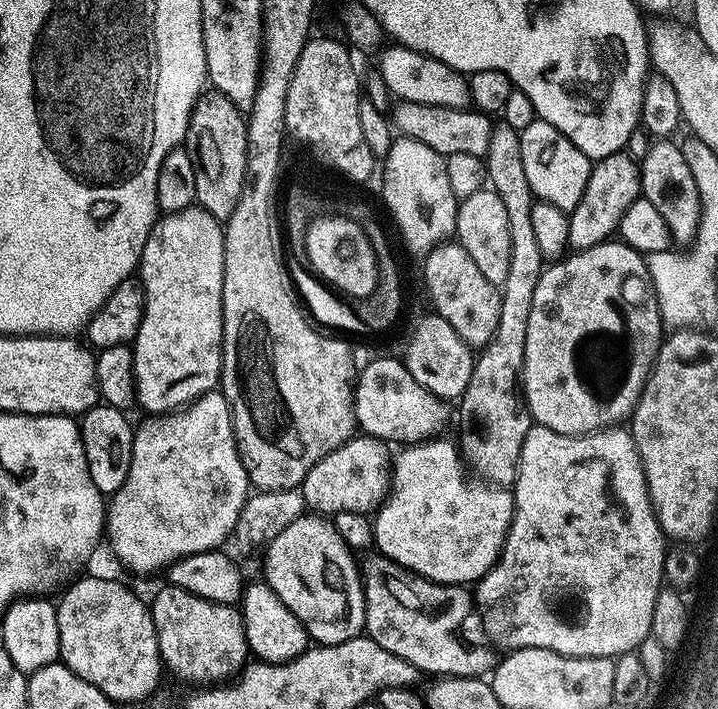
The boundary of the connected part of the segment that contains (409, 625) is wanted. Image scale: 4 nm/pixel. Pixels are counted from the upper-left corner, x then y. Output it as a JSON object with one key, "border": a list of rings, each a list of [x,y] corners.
{"border":[[[387,558],[375,559],[362,568],[364,627],[369,640],[398,658],[406,658],[421,673],[437,672],[440,678],[484,678],[495,669],[498,656],[490,649],[467,648],[460,641],[460,627],[474,608],[474,596],[467,587],[439,584]]]}

